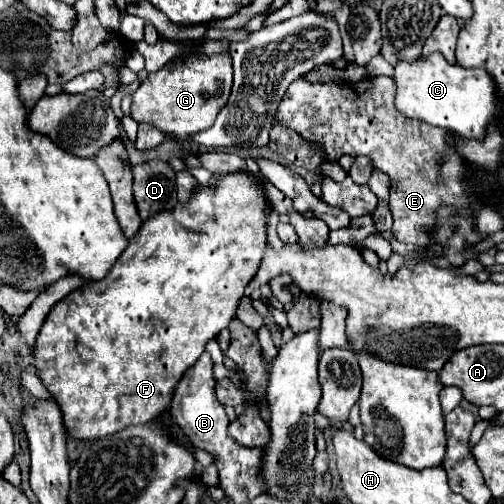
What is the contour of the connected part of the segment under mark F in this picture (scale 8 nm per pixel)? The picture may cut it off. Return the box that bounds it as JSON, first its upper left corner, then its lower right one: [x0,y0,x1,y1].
[32,174,270,440]

